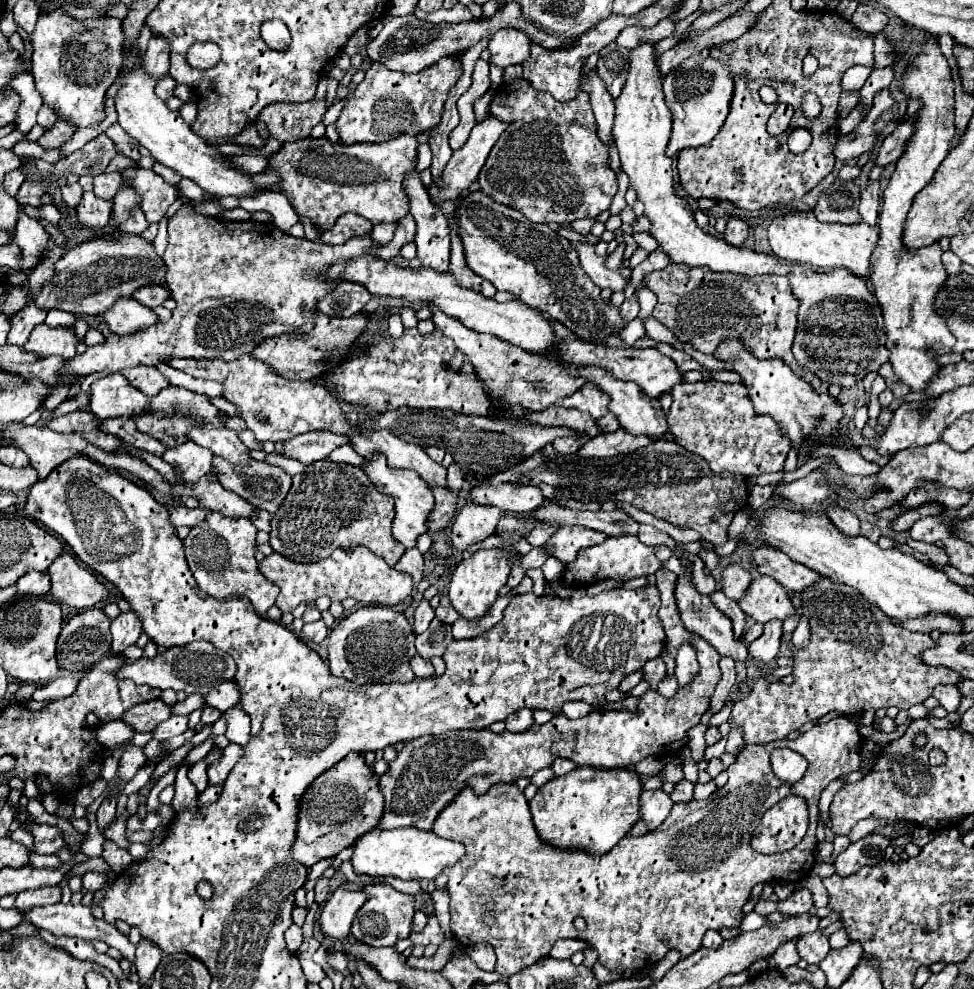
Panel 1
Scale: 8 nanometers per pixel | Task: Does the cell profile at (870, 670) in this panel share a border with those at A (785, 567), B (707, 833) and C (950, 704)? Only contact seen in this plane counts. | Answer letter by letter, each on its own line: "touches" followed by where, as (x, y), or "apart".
A: touches (812, 584)
B: touches (756, 744)
C: touches (943, 684)

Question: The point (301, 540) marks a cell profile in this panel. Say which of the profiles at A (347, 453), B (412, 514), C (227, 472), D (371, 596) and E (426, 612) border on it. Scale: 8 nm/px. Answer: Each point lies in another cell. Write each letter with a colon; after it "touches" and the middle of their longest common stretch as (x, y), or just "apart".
A: touches (344, 462)
B: touches (394, 507)
C: touches (286, 495)
D: touches (334, 551)
E: apart

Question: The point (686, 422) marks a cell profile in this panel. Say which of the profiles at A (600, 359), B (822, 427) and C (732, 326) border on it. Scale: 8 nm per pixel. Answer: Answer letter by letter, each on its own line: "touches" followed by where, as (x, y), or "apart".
A: touches (674, 385)
B: touches (766, 414)
C: apart

